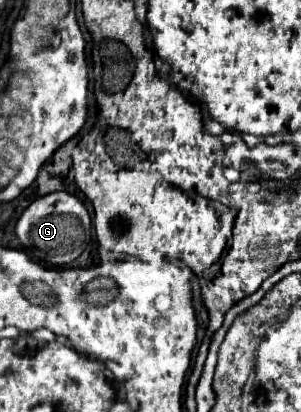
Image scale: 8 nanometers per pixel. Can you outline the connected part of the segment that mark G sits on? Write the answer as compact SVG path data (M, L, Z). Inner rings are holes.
M56 191L32 201L16 223L16 237L28 253L32 253L40 263L60 267L78 259L88 247L92 223L86 205L72 193Z

